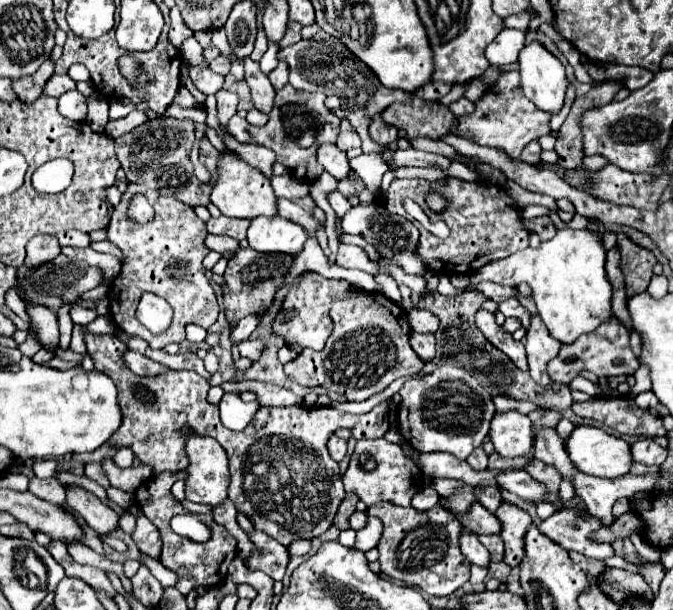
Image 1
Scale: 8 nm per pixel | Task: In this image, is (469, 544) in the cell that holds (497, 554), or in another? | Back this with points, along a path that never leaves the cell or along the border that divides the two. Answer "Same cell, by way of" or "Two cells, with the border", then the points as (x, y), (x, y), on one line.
Two cells, with the border (479, 535), (480, 542), (486, 547), (486, 550), (488, 550), (488, 552), (490, 553), (491, 563)

